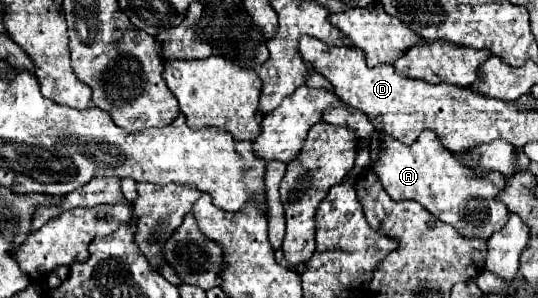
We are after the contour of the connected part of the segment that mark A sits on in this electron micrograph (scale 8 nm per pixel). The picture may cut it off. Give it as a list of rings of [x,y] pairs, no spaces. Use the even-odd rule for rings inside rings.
[[[425,129],[411,147],[385,133],[373,131],[373,137],[369,137],[369,153],[371,169],[379,175],[393,201],[413,199],[421,203],[431,215],[439,217],[439,221],[453,225],[463,237],[489,239],[507,219],[507,207],[497,201],[505,177],[499,171],[491,171],[489,177],[481,179],[473,177],[469,167],[461,165],[441,143],[437,143],[437,135],[429,129]]]

